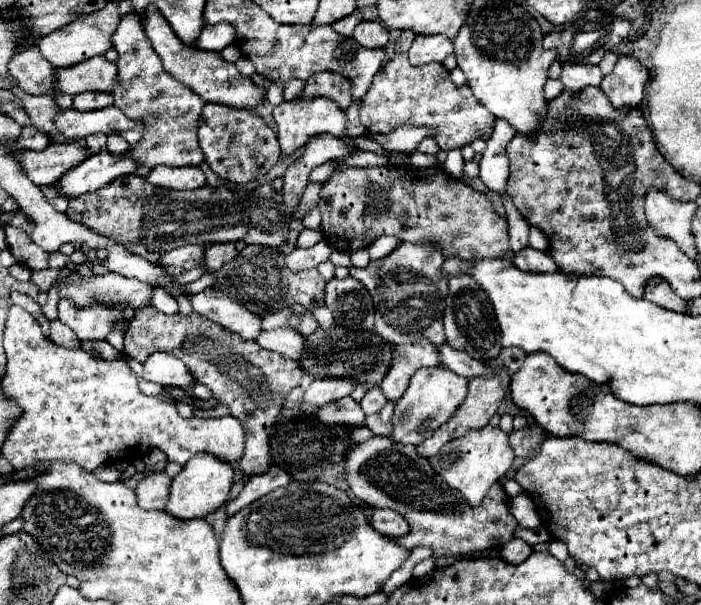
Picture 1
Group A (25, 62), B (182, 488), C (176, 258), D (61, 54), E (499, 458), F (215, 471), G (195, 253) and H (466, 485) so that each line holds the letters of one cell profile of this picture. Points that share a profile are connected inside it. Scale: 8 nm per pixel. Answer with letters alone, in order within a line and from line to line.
A
B F
C G
D
E H

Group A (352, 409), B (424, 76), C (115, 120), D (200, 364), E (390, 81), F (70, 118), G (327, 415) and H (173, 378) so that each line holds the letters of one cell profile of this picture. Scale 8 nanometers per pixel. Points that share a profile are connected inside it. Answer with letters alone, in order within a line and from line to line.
A G
B E
C F
D
H

